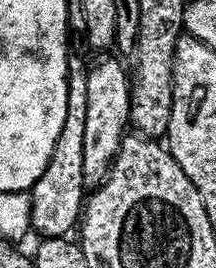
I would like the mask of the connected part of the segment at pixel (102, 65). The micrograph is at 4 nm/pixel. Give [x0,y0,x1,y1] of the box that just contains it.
[84,56,131,186]

